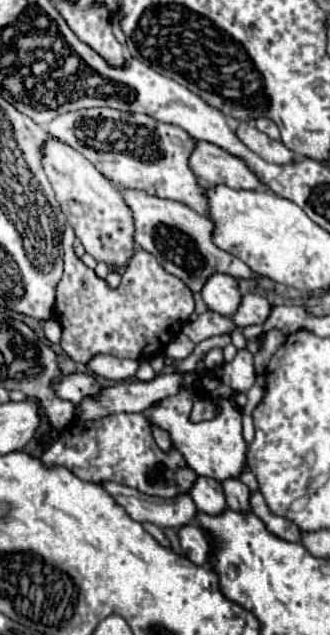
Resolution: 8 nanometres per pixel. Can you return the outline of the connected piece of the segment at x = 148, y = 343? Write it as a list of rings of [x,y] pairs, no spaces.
[[[67,228],[63,232],[63,248],[65,248],[65,274],[57,286],[57,300],[55,300],[55,318],[63,328],[61,348],[63,352],[79,362],[87,364],[97,354],[111,354],[117,358],[151,358],[155,354],[163,354],[167,344],[181,332],[181,328],[189,322],[191,314],[195,312],[193,292],[187,284],[169,274],[153,254],[145,250],[137,250],[127,264],[119,288],[109,288],[109,284],[95,274],[95,270],[87,268],[83,260],[73,250],[73,230]]]

